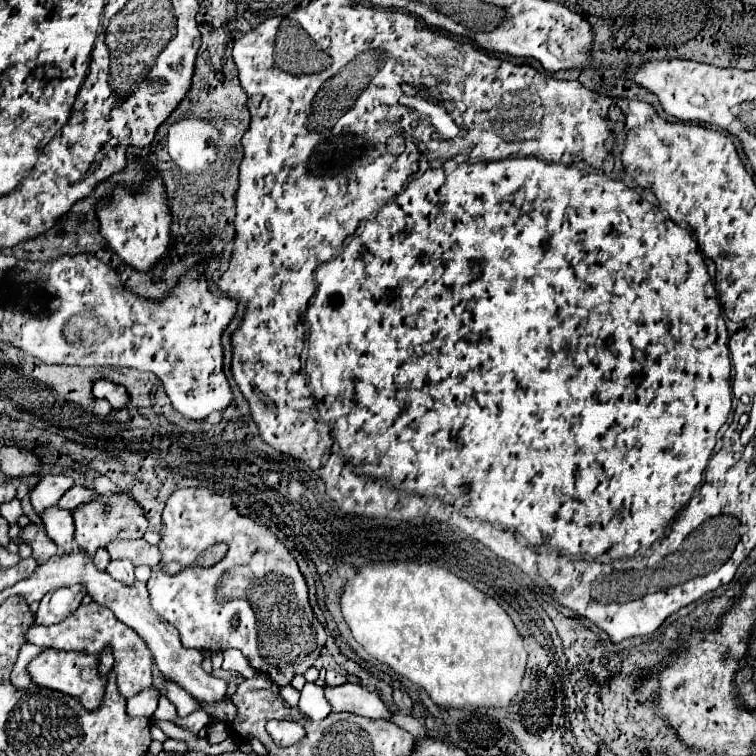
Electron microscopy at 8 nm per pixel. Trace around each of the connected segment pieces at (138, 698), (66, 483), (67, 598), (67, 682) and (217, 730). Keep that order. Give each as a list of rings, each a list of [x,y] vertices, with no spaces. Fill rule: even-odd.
[[[151,685],[147,689],[143,689],[141,693],[137,693],[135,697],[131,697],[127,701],[127,713],[129,715],[143,715],[143,717],[149,717],[149,713],[153,711],[153,703],[157,703],[161,691]]]
[[[43,475],[41,481],[35,485],[35,489],[29,493],[31,495],[31,503],[35,507],[37,513],[41,513],[43,509],[57,505],[61,495],[73,487],[73,479],[65,477],[65,475]]]
[[[76,584],[71,587],[57,589],[52,593],[45,593],[39,601],[37,623],[39,625],[55,625],[67,619],[81,604],[85,595],[85,587]]]
[[[45,649],[41,655],[37,655],[29,667],[29,677],[35,685],[51,689],[51,691],[61,691],[65,695],[75,697],[81,707],[87,711],[95,711],[97,705],[101,705],[101,699],[105,695],[107,679],[99,675],[99,657],[95,655],[85,655],[83,651],[57,651],[57,649]]]
[[[211,719],[211,723],[209,723],[209,743],[221,743],[221,741],[225,741],[227,737],[229,737],[231,733],[229,733],[229,727],[227,727],[227,723],[223,723],[223,721],[219,721],[219,719]]]

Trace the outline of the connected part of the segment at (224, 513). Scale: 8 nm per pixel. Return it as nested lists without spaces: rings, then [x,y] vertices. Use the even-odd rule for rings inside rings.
[[[185,487],[175,491],[165,509],[163,509],[163,523],[165,523],[165,537],[159,543],[159,551],[163,555],[163,563],[179,561],[185,569],[179,575],[163,575],[153,573],[147,581],[151,607],[171,623],[179,635],[181,643],[189,649],[223,652],[227,649],[239,649],[253,669],[271,677],[271,681],[279,687],[289,685],[295,675],[303,675],[309,667],[313,667],[325,647],[327,635],[323,625],[317,621],[311,603],[309,603],[309,589],[303,573],[297,567],[295,557],[291,551],[269,531],[267,525],[241,515],[235,503],[207,487]],[[225,541],[229,545],[229,553],[221,563],[211,569],[191,567],[197,555],[215,545]],[[239,615],[239,627],[231,629],[231,617]]]

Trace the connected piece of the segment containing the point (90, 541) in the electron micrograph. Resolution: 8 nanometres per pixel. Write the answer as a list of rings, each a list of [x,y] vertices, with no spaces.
[[[125,491],[113,497],[99,495],[95,501],[87,503],[85,509],[77,509],[73,513],[73,519],[75,519],[75,541],[91,557],[99,547],[105,547],[111,539],[141,539],[147,531],[147,519],[143,515],[141,505]]]

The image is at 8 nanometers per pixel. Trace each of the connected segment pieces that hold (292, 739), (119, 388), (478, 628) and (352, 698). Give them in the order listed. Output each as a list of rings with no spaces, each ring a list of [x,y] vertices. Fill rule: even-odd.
[[[271,720],[267,722],[266,730],[279,745],[293,745],[303,739],[303,729],[299,727],[299,723],[291,721]]]
[[[99,379],[93,383],[93,395],[95,399],[107,399],[113,409],[121,409],[125,403],[129,403],[129,395],[125,387],[107,379]]]
[[[373,561],[373,563],[367,563],[355,573],[355,577],[351,581],[345,583],[345,587],[341,591],[341,611],[343,611],[343,617],[345,617],[353,637],[365,647],[365,651],[369,655],[373,655],[381,663],[389,665],[393,671],[407,677],[409,681],[421,685],[439,707],[465,707],[465,705],[467,707],[491,707],[491,705],[507,707],[513,701],[513,697],[517,695],[517,691],[521,689],[521,679],[523,679],[523,671],[525,671],[525,663],[527,663],[527,651],[523,647],[523,639],[521,639],[519,631],[515,629],[513,621],[509,619],[509,615],[503,611],[503,607],[495,599],[487,597],[479,589],[471,587],[471,583],[449,573],[447,569],[441,569],[441,567],[435,567],[429,563],[417,563],[417,561]]]
[[[345,683],[339,687],[325,687],[325,697],[329,699],[333,711],[351,711],[371,719],[389,719],[391,713],[377,693],[371,693],[355,683]]]

